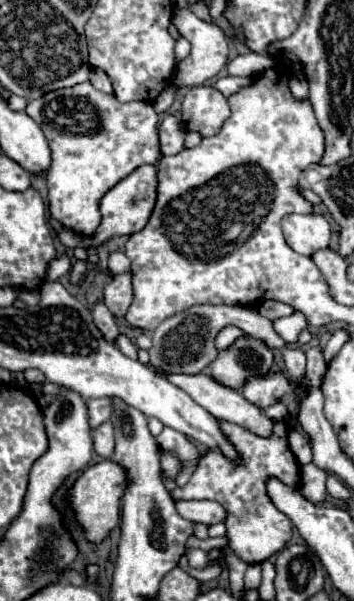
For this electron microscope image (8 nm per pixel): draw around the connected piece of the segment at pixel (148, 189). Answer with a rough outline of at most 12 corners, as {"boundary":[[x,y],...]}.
{"boundary":[[141,165],[99,201],[93,235],[63,227],[67,248],[99,247],[141,231],[153,211],[157,169]]}

